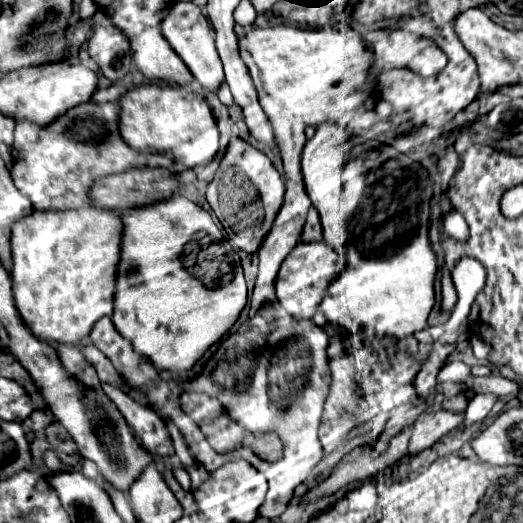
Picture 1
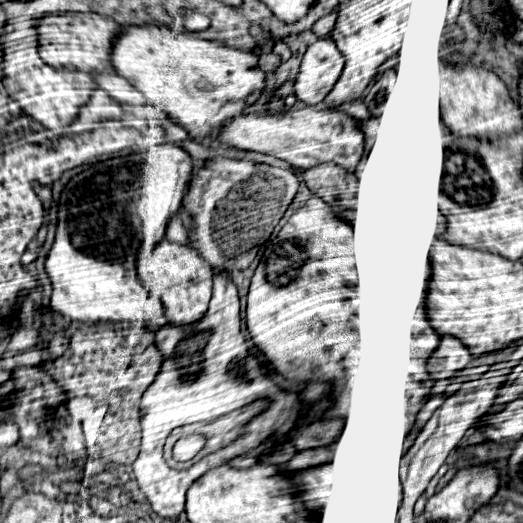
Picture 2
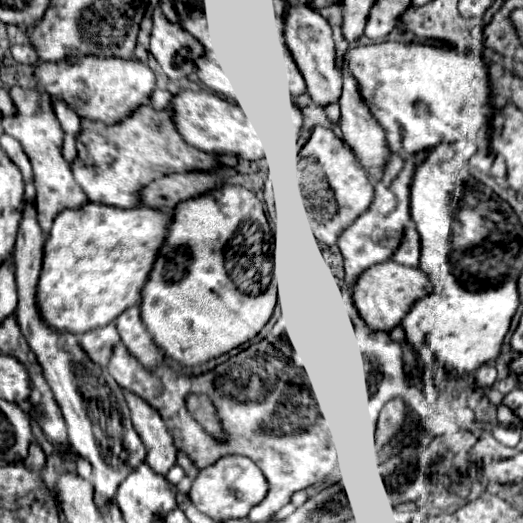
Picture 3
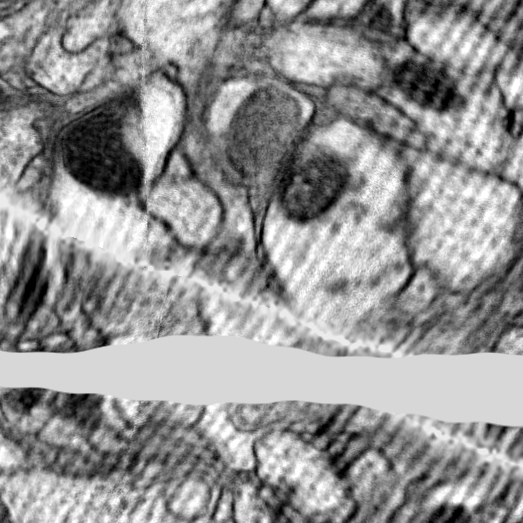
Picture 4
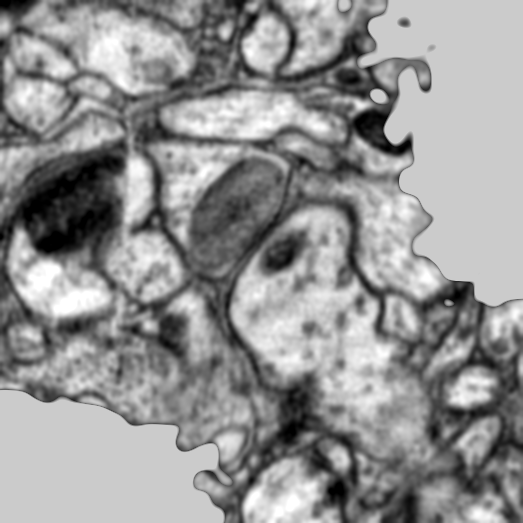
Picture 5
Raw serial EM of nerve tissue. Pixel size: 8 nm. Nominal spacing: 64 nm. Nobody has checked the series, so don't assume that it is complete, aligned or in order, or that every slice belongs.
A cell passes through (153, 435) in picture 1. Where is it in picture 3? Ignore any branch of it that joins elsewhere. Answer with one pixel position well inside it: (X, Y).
(150, 429)

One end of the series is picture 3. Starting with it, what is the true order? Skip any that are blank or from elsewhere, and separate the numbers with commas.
3, 1, 4, 2, 5

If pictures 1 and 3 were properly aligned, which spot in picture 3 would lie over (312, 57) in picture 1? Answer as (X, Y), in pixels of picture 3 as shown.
(440, 75)

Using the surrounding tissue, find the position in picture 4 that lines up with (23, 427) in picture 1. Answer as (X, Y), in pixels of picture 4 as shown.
(496, 435)

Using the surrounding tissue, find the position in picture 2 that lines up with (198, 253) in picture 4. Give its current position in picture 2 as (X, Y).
(186, 334)

